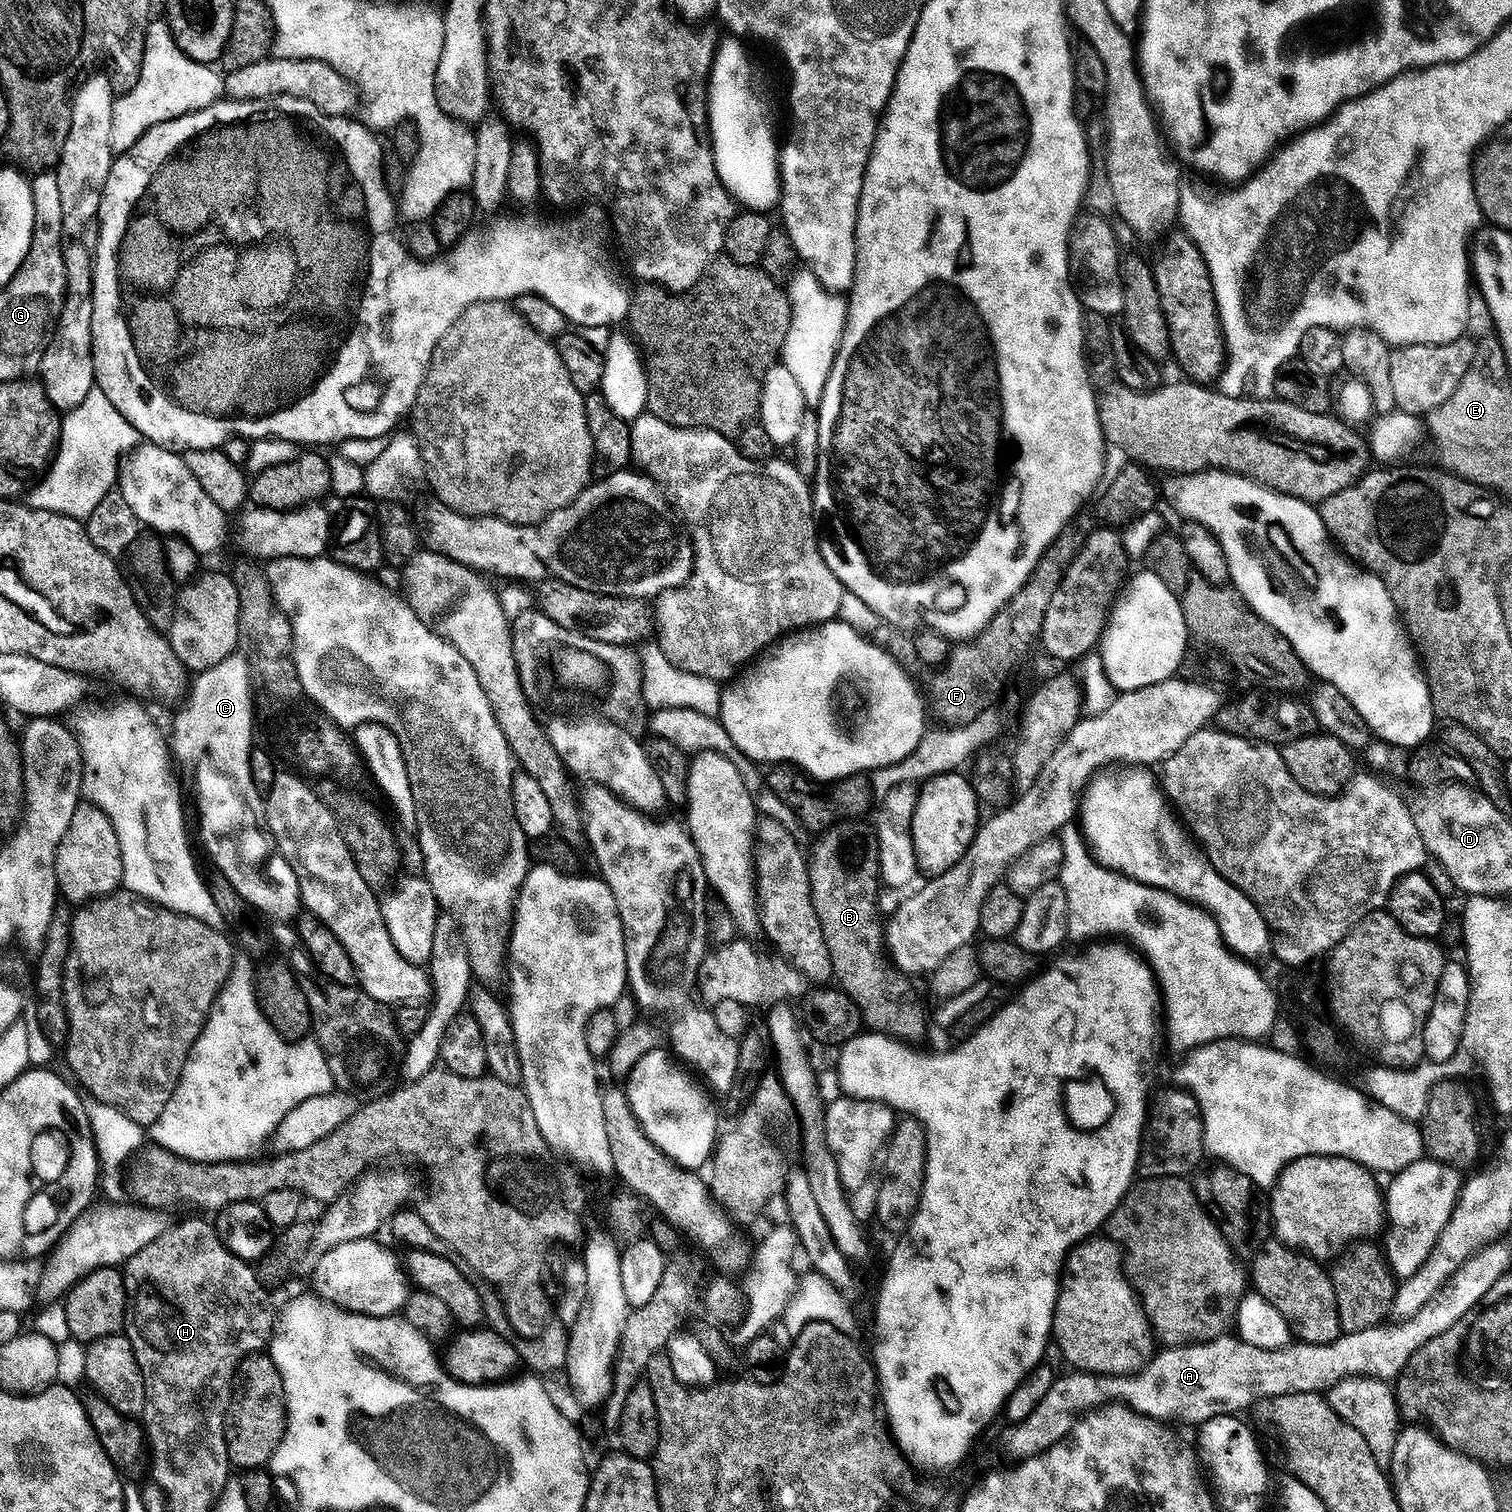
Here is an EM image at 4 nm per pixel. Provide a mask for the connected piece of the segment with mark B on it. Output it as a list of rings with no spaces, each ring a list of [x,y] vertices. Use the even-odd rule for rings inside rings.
[[[852,822],[832,825],[810,852],[812,901],[822,922],[826,950],[830,950],[832,975],[839,991],[856,1003],[861,1021],[873,1033],[884,1033],[897,1042],[916,1042],[912,1040],[927,1034],[930,1016],[924,1013],[924,1004],[908,981],[911,979],[889,959],[886,932],[876,914],[876,895],[882,889],[877,849],[856,827],[860,826]]]

